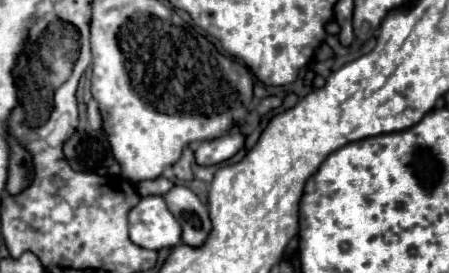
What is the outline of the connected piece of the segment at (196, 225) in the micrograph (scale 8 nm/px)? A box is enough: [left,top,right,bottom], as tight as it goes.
[163,186,211,246]

